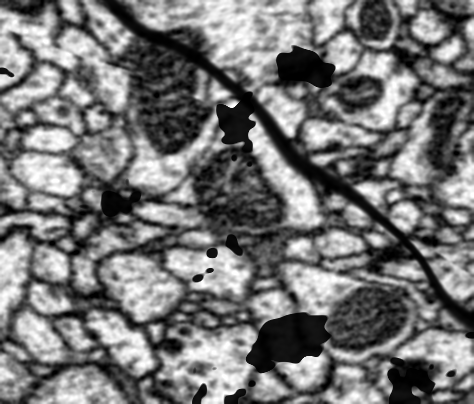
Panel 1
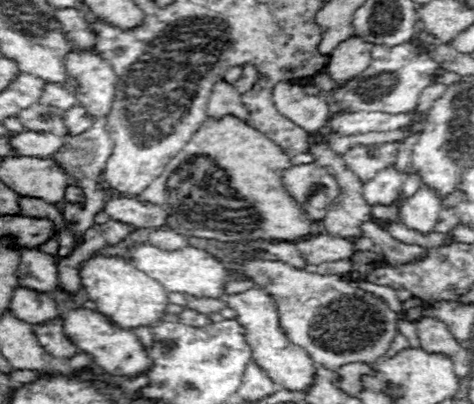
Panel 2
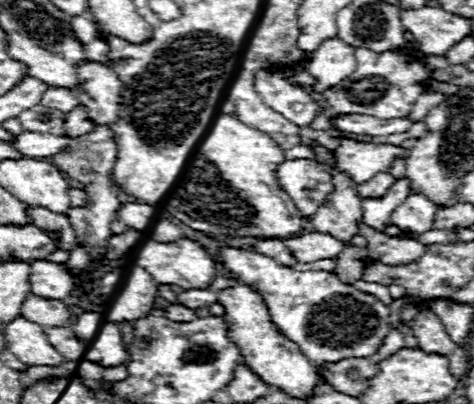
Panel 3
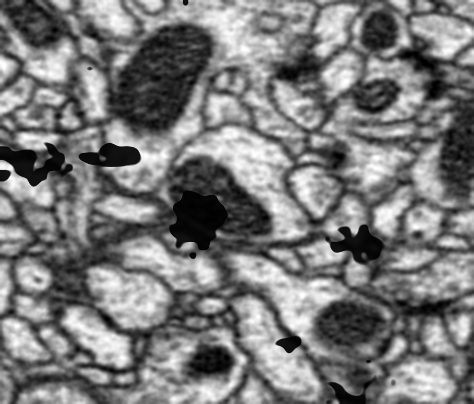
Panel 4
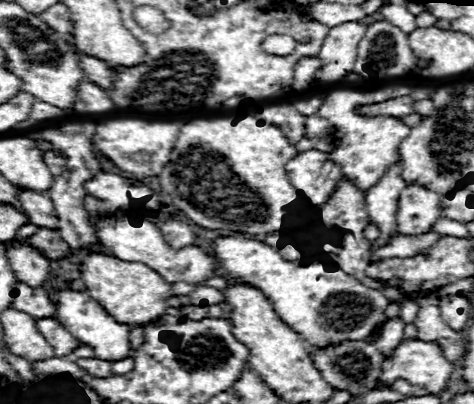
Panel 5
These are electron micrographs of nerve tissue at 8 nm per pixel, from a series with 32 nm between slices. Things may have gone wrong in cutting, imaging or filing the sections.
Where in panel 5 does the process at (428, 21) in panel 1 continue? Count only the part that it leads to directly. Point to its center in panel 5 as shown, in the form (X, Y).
(449, 54)

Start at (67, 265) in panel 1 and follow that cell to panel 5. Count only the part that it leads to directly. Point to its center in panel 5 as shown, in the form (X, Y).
(27, 263)

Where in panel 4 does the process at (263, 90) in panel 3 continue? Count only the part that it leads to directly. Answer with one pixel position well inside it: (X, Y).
(297, 106)

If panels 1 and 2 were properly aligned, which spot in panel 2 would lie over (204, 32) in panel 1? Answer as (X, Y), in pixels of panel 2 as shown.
(233, 20)

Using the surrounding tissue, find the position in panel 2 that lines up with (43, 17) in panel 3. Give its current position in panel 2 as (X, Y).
(33, 14)

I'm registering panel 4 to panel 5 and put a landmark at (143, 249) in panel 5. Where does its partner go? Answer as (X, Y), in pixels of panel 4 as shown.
(147, 259)

